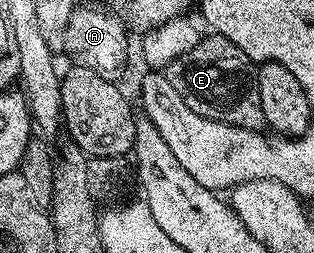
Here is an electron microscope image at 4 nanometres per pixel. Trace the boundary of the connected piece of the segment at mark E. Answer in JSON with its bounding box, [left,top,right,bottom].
[163,33,266,130]

